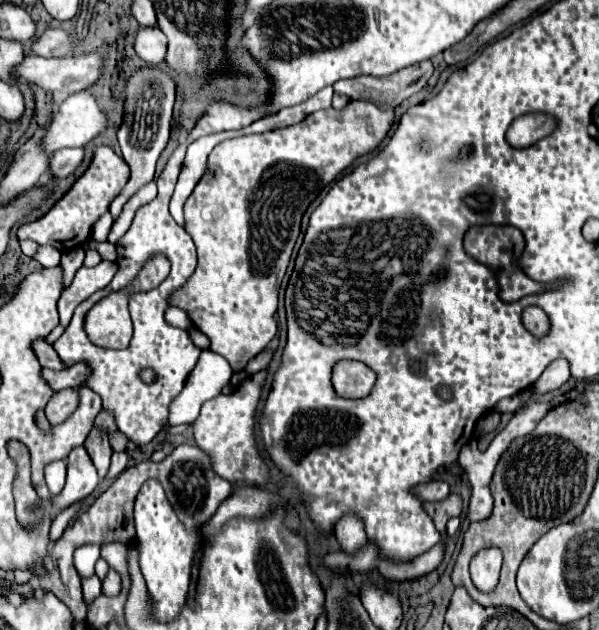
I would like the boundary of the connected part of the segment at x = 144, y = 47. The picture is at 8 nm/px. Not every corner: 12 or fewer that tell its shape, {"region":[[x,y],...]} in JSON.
{"region":[[140,29],[134,49],[146,65],[166,59],[168,39],[160,29]]}

